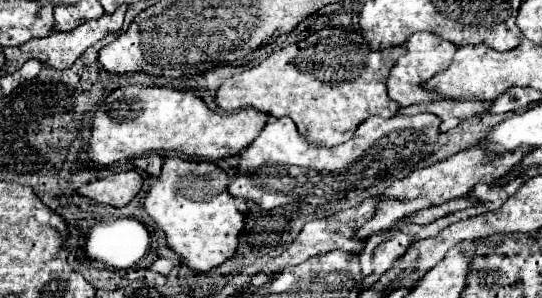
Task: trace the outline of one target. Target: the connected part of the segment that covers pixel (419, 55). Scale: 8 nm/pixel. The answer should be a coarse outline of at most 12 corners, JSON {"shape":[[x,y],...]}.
{"shape":[[431,32],[405,42],[387,78],[401,106],[443,100],[423,84],[449,68],[457,46]]}

